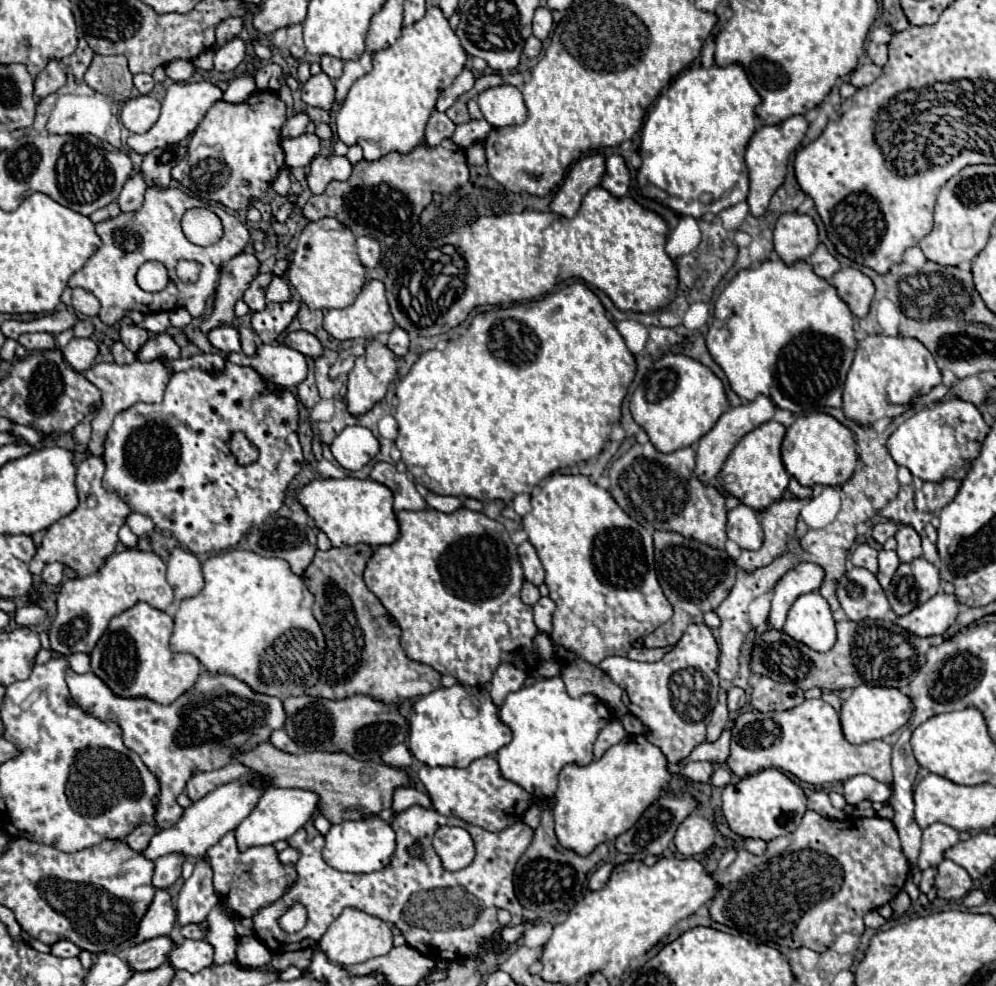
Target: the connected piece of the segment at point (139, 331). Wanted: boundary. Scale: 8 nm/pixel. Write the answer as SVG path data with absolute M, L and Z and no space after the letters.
M127 324L119 330L119 340L131 350L131 352L139 352L139 348L147 342L149 332L137 324Z

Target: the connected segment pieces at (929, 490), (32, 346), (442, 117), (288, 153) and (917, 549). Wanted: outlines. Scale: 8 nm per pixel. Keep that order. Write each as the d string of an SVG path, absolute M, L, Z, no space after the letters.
M947 478L943 482L925 482L921 490L915 492L915 506L921 512L939 514L957 494L959 480Z
M21 334L19 342L27 348L27 350L51 350L55 348L55 338L51 334Z
M433 112L429 122L427 122L427 130L425 130L425 138L423 138L423 144L427 148L435 148L437 144L441 144L443 140L451 138L453 132L455 132L455 124L447 118L447 114L441 114L441 112Z
M303 134L299 138L283 140L281 148L285 152L285 164L307 166L321 150L321 140L315 134Z
M899 526L897 534L897 556L901 562L911 562L921 556L921 538L911 526Z

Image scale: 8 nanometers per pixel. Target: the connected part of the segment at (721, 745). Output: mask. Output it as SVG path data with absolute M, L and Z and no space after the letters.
M727 728L721 738L713 744L703 742L701 746L697 746L691 756L687 756L683 762L679 762L679 766L685 766L691 760L705 760L711 764L723 764L729 758L729 744L731 744L731 728Z

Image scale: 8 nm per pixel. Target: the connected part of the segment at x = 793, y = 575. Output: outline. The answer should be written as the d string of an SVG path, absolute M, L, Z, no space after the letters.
M801 562L795 568L791 568L775 586L771 612L769 612L769 624L781 630L791 604L801 594L819 590L823 578L825 578L825 570L813 562Z

